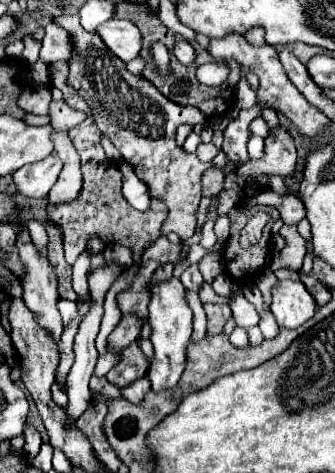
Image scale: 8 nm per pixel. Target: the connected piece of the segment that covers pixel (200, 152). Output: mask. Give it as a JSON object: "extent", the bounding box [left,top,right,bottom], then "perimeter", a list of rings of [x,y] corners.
{"extent":[197,143,217,161],"perimeter":[[[201,143],[201,145],[197,147],[197,157],[199,157],[201,161],[211,161],[215,155],[217,155],[217,147],[215,147],[213,143]]]}

